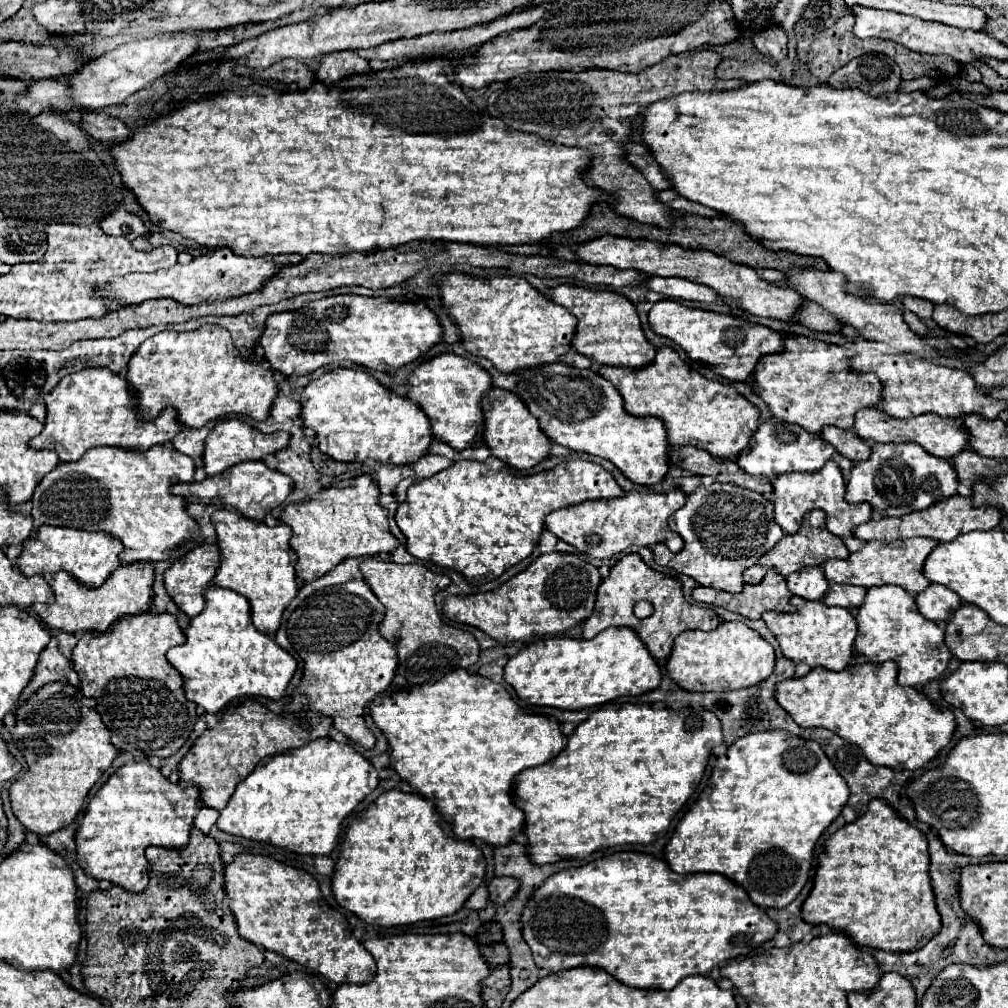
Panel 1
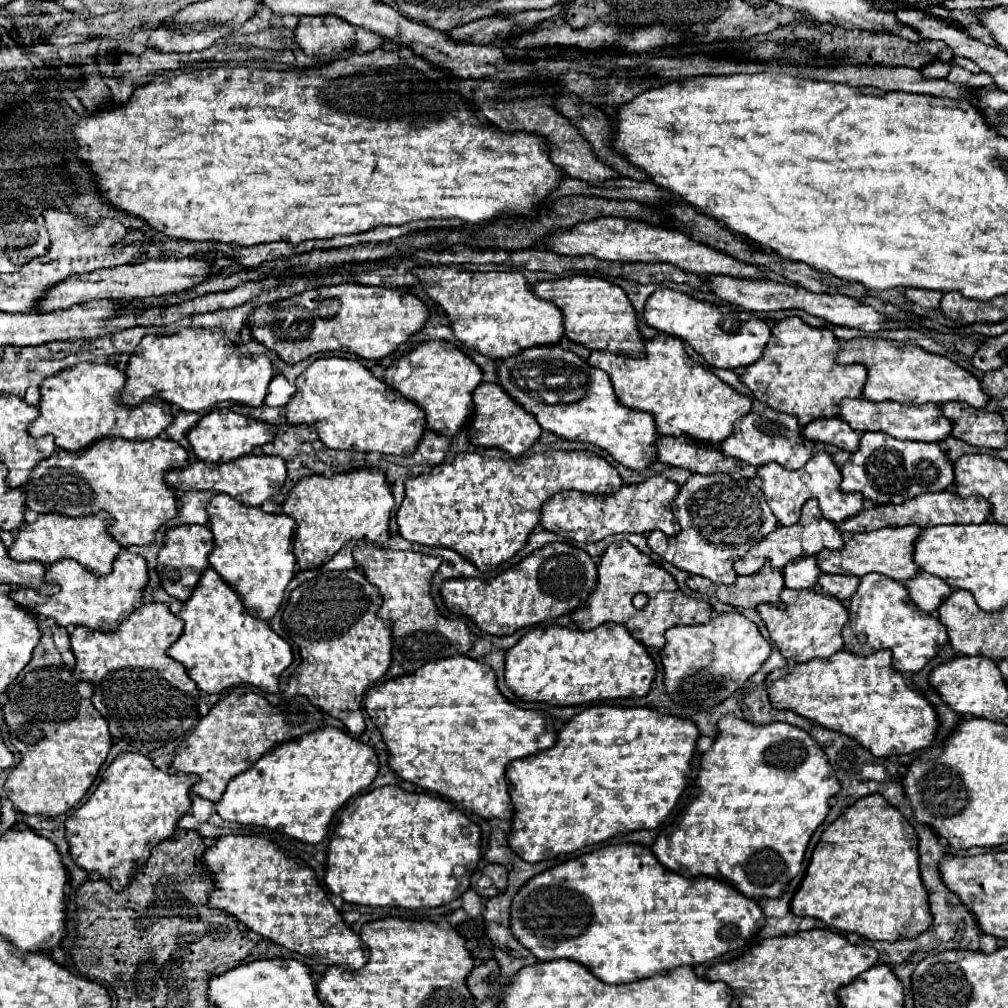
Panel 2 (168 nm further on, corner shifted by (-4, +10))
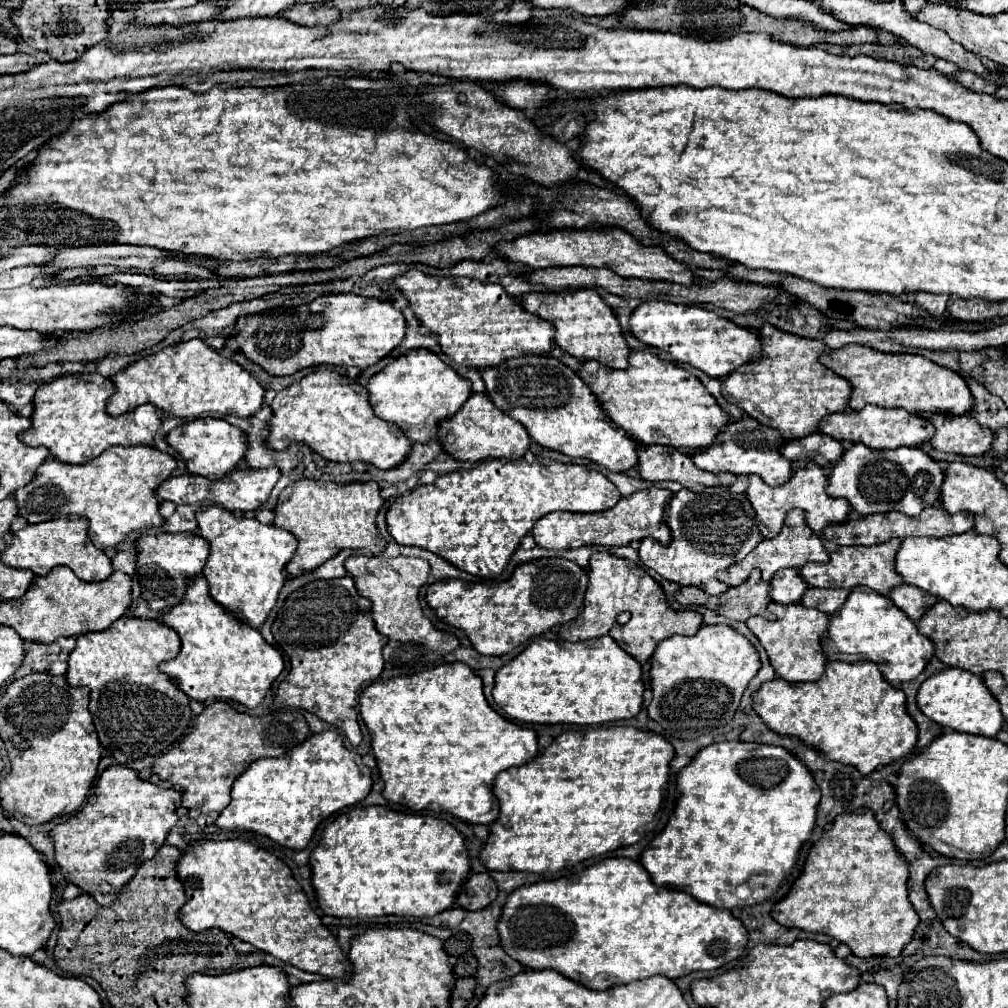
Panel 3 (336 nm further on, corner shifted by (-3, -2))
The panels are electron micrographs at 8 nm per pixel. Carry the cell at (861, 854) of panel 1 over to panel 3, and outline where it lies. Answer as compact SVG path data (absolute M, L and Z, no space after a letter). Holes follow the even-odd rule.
M860 808L854 814L836 816L832 828L826 830L816 844L812 844L800 876L794 880L788 894L774 904L770 916L786 928L800 928L806 932L832 936L846 944L858 958L898 956L912 940L912 934L920 922L918 914L910 906L906 880L908 866L906 860L898 854L892 838L882 832L868 808Z

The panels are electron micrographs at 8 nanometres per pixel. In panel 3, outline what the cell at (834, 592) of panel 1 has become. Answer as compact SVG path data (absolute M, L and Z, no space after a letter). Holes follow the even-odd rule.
M808 588L806 596L802 596L800 604L806 608L816 608L826 614L834 614L848 598L848 590L824 590L824 588Z

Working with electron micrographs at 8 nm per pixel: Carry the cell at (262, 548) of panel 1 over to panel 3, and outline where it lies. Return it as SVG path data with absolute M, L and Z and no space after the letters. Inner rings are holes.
M202 506L196 512L198 534L208 542L210 556L202 570L210 586L210 596L222 604L234 618L252 628L260 628L268 612L278 600L278 592L286 582L284 566L296 550L296 540L288 530L272 524L260 524L246 514L228 512L220 506Z

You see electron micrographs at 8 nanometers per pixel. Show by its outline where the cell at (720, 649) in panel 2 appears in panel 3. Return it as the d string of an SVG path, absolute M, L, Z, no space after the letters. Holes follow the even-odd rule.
M726 624L704 626L694 636L666 638L656 646L650 658L650 690L654 698L646 708L648 716L654 722L658 722L670 738L696 740L698 736L708 734L714 728L726 726L732 720L748 682L754 678L758 670L760 658L756 648L742 634L738 634Z

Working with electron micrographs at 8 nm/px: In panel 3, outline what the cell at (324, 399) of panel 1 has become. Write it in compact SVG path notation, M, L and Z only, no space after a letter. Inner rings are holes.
M316 370L304 376L300 382L278 392L270 408L272 418L268 422L266 446L272 450L284 450L290 442L302 442L332 462L360 460L390 470L400 466L412 448L412 442L398 426L374 414L366 388L338 372Z

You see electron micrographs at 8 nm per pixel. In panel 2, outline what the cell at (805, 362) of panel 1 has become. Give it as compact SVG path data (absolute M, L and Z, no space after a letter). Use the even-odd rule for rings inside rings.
M787 316L773 326L773 336L767 342L763 356L745 368L741 374L741 382L755 394L757 400L771 406L777 412L791 414L799 420L801 426L809 424L815 418L833 418L839 414L839 402L843 398L861 398L863 386L867 382L867 368L865 366L841 366L835 362L839 354L839 340L827 328L813 328L805 324L799 316Z

